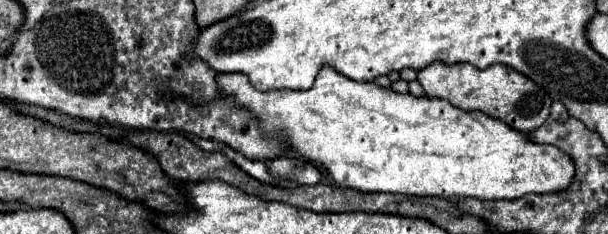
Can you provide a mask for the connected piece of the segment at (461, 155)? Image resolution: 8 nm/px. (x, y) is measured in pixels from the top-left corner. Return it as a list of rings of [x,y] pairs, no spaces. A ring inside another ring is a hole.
[[[330,66],[320,70],[314,86],[306,92],[260,92],[252,88],[244,74],[218,74],[218,84],[226,96],[234,96],[238,104],[246,106],[260,118],[260,130],[264,130],[264,134],[286,136],[296,152],[324,166],[342,188],[406,196],[476,196],[482,200],[514,200],[526,194],[566,190],[574,180],[574,164],[570,156],[556,146],[534,144],[518,130],[512,130],[508,124],[488,118],[482,112],[464,112],[444,100],[428,96],[416,98],[412,94],[398,94],[380,88],[374,82],[356,82],[344,78]]]

